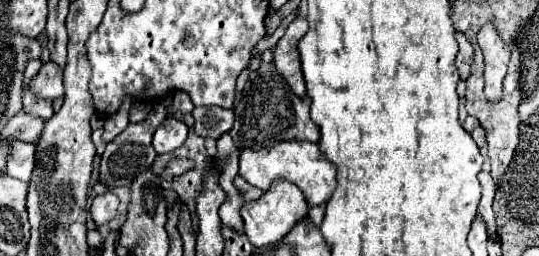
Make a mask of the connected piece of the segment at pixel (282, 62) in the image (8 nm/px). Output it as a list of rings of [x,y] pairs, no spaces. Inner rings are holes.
[[[297,17],[295,21],[291,21],[285,35],[277,41],[277,47],[273,49],[275,69],[279,69],[279,73],[283,73],[283,79],[287,79],[289,87],[299,97],[305,97],[305,81],[303,81],[303,73],[301,73],[297,43],[307,33],[307,29],[309,29],[307,19]]]

